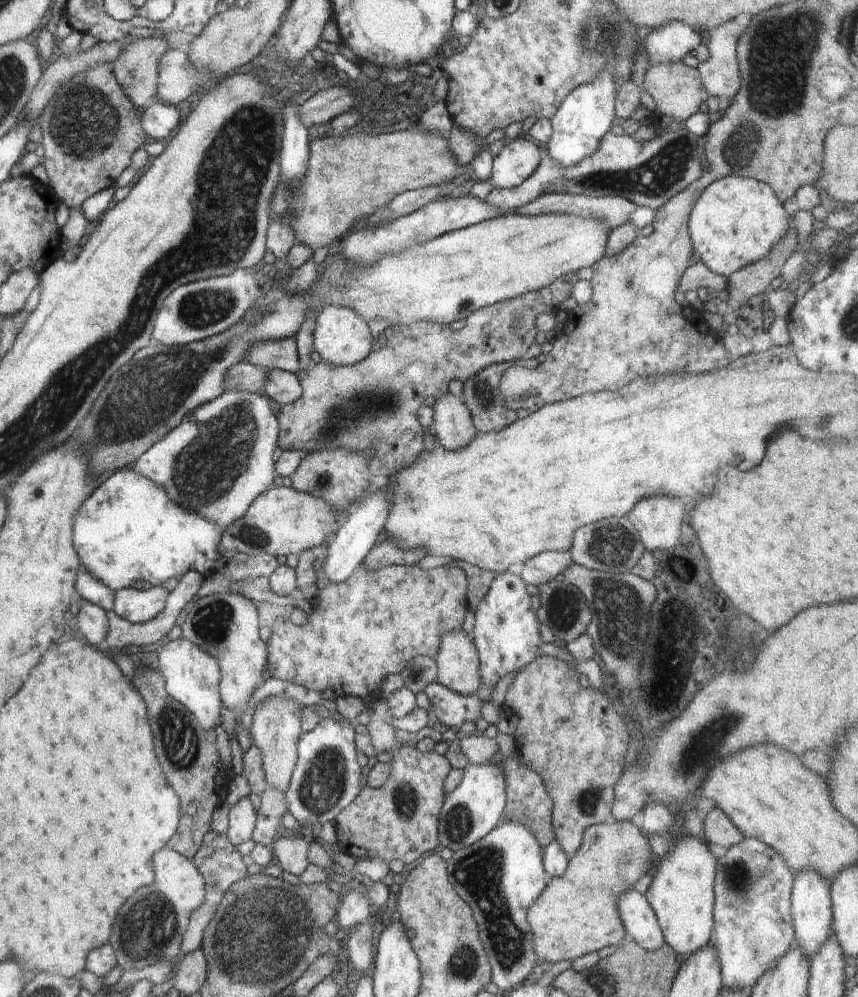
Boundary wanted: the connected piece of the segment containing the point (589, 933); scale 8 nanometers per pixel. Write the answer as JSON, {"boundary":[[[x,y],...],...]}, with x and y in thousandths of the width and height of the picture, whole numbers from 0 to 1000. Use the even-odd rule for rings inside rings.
{"boundary":[[[712,822],[688,827],[681,834],[676,851],[663,859],[657,877],[643,880],[615,913],[628,966],[668,964],[704,949],[723,948],[731,935],[720,915],[720,901],[739,891],[748,879],[759,876],[763,863],[742,823]]]}

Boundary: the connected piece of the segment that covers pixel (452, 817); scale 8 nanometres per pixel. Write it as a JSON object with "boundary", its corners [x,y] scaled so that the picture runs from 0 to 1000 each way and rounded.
{"boundary":[[[579,765],[549,766],[541,770],[536,786],[519,797],[510,819],[510,843],[513,849],[527,855],[543,851],[564,841],[586,822],[590,808],[590,780],[586,769]]]}

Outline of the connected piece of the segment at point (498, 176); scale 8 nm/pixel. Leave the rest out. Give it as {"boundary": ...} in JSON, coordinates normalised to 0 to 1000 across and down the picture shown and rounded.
{"boundary":[[[611,136],[591,143],[583,153],[575,158],[573,173],[564,183],[571,184],[575,189],[594,191],[618,179],[629,162],[632,150],[625,144],[613,140]]]}

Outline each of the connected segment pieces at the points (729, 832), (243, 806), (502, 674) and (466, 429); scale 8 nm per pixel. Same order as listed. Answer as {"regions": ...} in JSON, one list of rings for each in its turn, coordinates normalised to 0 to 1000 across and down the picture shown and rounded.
{"regions":[[[[837,809],[825,814],[821,822],[821,835],[829,850],[837,848],[843,852],[853,851],[868,840]]],[[[290,798],[280,800],[267,813],[265,842],[273,848],[291,843],[300,823],[300,813],[294,808]]],[[[592,573],[578,575],[566,598],[554,612],[551,645],[558,656],[559,686],[576,690],[585,680],[601,678],[611,668],[629,659],[627,654],[633,640],[619,600],[606,578]]],[[[520,393],[508,399],[503,408],[506,415],[501,432],[515,449],[536,451],[557,436],[550,415],[537,398]]]]}

